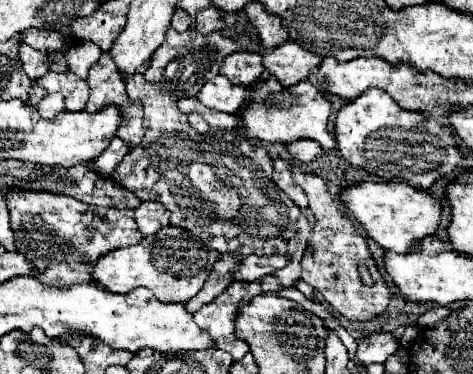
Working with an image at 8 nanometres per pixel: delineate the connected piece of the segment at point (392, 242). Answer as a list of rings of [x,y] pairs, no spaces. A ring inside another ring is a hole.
[[[400,181],[390,183],[360,183],[342,191],[342,199],[358,223],[368,231],[368,235],[384,249],[396,253],[408,253],[416,249],[416,243],[428,235],[434,235],[442,209],[440,201],[424,189],[414,189]]]

